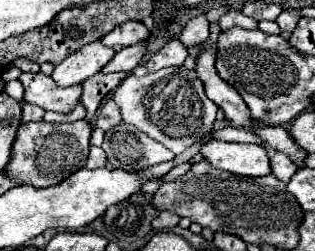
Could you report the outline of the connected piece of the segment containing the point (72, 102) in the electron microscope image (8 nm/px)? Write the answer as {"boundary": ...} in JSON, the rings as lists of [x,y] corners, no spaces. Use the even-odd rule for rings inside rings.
{"boundary":[[[42,72],[38,74],[22,74],[20,82],[24,84],[26,92],[26,102],[36,104],[44,110],[52,112],[72,112],[74,106],[80,102],[82,86],[72,86],[72,88],[60,88],[50,76],[44,76]]]}

